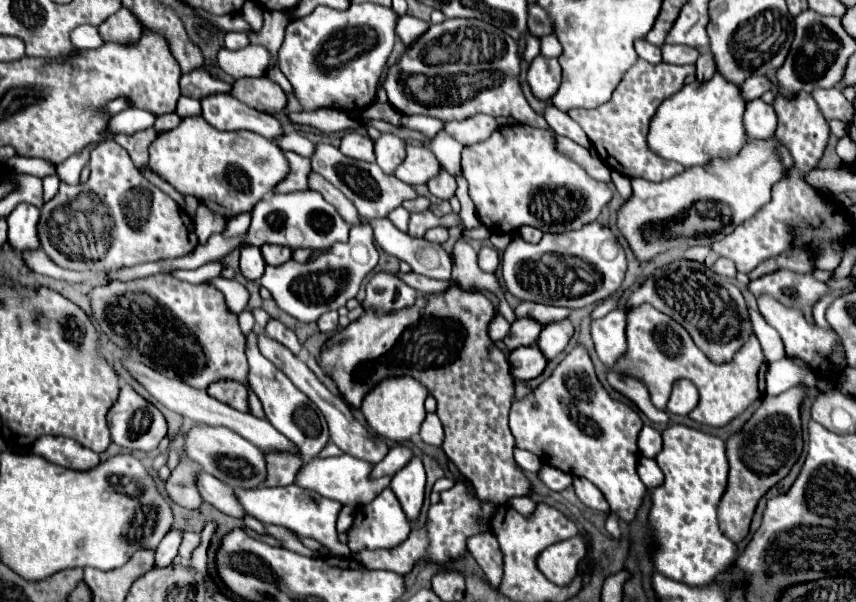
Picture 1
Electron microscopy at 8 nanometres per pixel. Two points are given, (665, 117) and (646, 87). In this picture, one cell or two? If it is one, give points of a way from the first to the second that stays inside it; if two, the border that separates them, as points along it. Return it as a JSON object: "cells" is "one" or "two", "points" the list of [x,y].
{"cells":"two","points":[[685,85],[682,89],[679,89],[679,92],[666,98],[660,104],[649,127],[647,135],[648,146],[652,152],[662,157]]}

